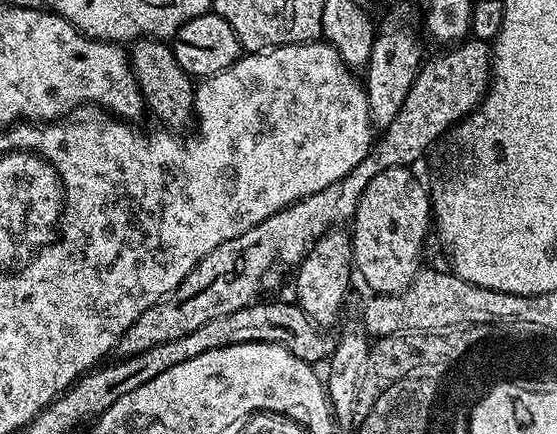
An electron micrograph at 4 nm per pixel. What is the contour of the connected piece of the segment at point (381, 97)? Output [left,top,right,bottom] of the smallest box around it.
[363,25,425,130]

